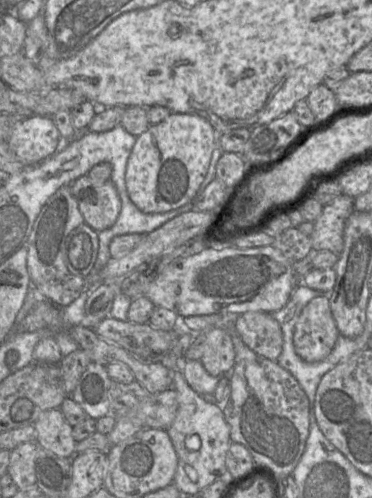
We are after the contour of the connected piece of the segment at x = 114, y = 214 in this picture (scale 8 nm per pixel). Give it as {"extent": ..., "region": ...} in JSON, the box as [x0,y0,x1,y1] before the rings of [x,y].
{"extent":[70,174,122,232],"region":[[[86,174],[74,180],[70,188],[86,224],[97,232],[115,224],[122,204],[111,180],[94,181]]]}

